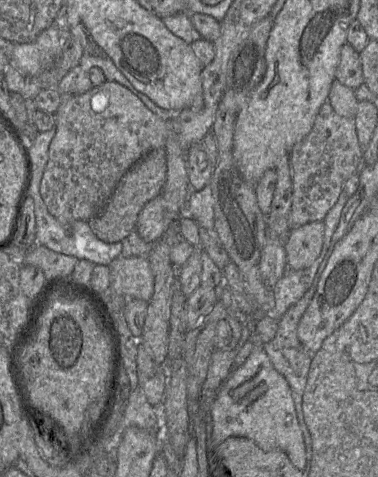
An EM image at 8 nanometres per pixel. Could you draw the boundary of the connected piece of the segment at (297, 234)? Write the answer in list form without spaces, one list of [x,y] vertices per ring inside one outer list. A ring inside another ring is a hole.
[[[313,221],[293,228],[285,241],[287,269],[302,270],[318,258],[324,238],[324,222]]]

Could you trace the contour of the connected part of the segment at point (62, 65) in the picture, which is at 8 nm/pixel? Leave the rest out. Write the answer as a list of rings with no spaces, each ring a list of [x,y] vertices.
[[[64,4],[53,23],[35,41],[14,46],[9,64],[24,76],[24,86],[20,92],[23,99],[34,99],[45,89],[57,89],[60,81],[77,64],[83,54],[84,49],[80,42],[70,34],[68,29],[67,6]]]

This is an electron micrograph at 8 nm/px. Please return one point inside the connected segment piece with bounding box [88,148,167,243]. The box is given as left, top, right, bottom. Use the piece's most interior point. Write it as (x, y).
(144, 181)

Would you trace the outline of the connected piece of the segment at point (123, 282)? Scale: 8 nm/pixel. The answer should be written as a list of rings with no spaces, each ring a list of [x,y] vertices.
[[[120,256],[109,268],[118,293],[127,299],[149,302],[154,291],[154,277],[147,258]]]

